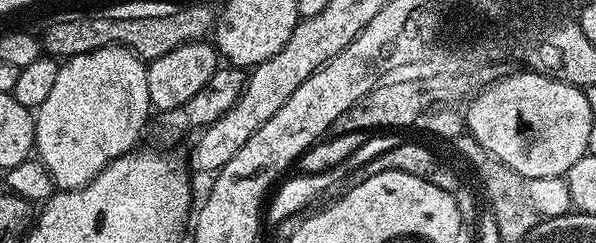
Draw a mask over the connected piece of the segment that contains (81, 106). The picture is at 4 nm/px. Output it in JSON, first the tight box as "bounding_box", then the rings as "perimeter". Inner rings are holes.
{"bounding_box":[33,48,151,190],"perimeter":[[[100,48],[70,56],[61,64],[59,78],[43,106],[35,109],[33,142],[36,155],[47,166],[54,185],[61,190],[87,186],[115,158],[138,147],[137,139],[151,120],[146,65],[128,48]]]}

